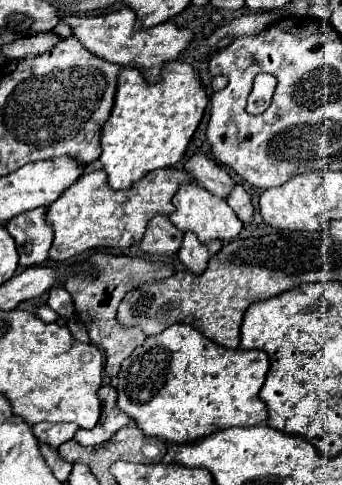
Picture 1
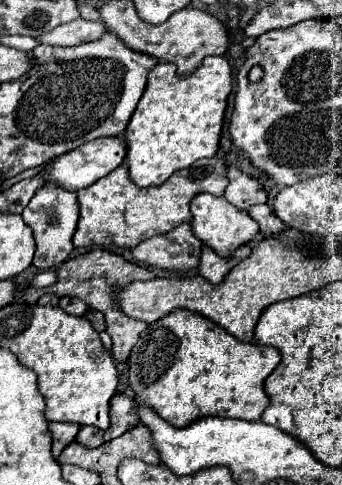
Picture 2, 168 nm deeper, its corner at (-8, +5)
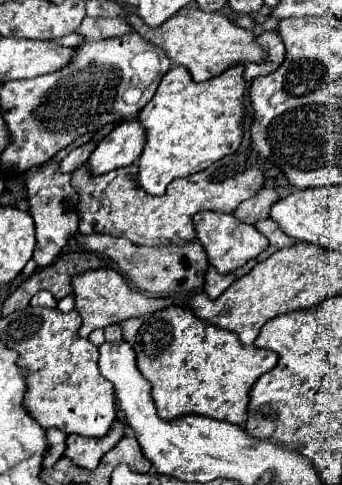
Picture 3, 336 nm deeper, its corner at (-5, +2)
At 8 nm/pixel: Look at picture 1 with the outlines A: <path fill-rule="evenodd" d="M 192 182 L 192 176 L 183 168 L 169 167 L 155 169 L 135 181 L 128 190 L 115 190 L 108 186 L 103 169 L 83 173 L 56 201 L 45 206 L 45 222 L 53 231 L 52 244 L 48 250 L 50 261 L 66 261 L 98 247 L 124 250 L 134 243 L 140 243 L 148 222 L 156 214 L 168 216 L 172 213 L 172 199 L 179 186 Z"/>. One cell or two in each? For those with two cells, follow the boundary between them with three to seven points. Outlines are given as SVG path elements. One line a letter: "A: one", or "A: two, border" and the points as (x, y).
A: one

